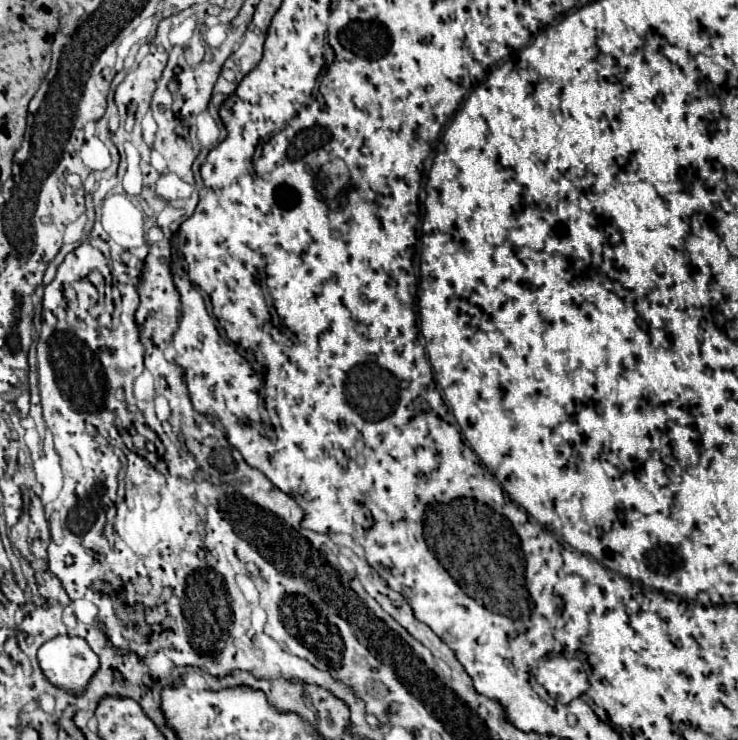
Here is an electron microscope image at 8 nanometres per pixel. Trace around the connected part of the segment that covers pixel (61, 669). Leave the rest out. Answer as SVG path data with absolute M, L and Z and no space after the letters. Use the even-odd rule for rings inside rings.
M57 636L45 642L37 652L37 660L45 678L73 696L83 694L95 670L99 670L97 654L85 640L71 636Z

